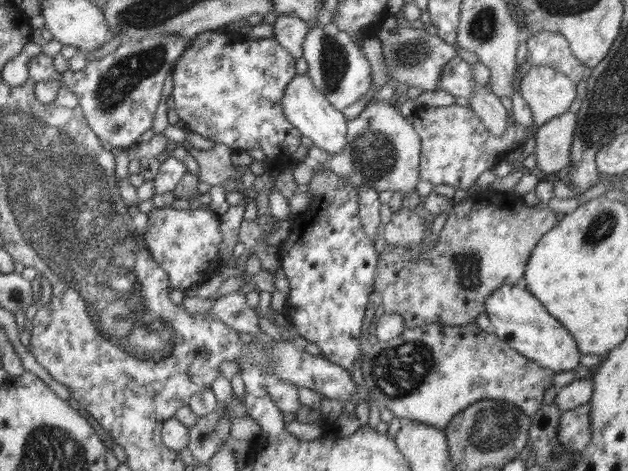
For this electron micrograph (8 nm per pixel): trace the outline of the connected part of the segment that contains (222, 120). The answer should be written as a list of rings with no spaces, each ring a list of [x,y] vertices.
[[[212,30],[199,33],[191,40],[191,43],[188,42],[186,44],[186,47],[187,45],[190,45],[190,47],[181,53],[182,57],[176,61],[173,67],[174,87],[172,89],[172,99],[174,99],[174,111],[178,114],[181,125],[188,127],[193,133],[197,133],[206,139],[210,139],[210,141],[214,141],[215,144],[226,144],[233,151],[248,151],[254,148],[262,149],[264,155],[266,155],[265,159],[272,161],[273,164],[271,167],[273,167],[273,169],[282,170],[291,167],[293,165],[292,153],[300,147],[302,135],[296,127],[290,124],[290,121],[286,120],[284,107],[282,107],[286,87],[288,87],[288,83],[294,79],[294,75],[297,74],[296,63],[294,57],[290,55],[290,52],[280,46],[274,38],[262,38],[257,40],[244,39],[240,41],[240,39],[228,37],[225,33],[216,33]]]

